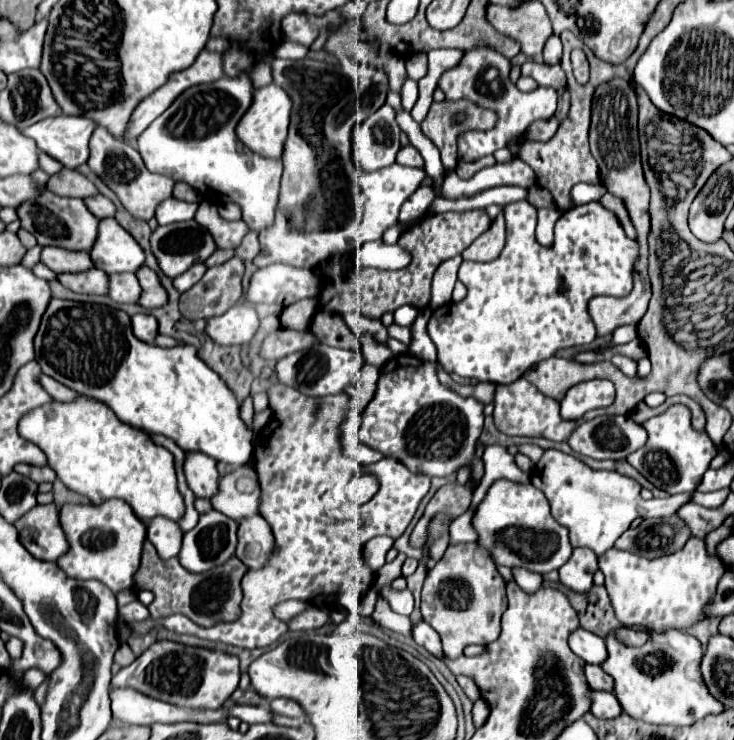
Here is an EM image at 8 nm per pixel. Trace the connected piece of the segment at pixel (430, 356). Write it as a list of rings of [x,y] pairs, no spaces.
[[[425,308],[423,312],[419,312],[415,324],[411,326],[413,342],[411,342],[409,350],[419,360],[435,360],[437,358],[435,346],[431,344],[431,338],[427,336],[427,320],[429,320],[429,316],[431,316],[431,308]]]

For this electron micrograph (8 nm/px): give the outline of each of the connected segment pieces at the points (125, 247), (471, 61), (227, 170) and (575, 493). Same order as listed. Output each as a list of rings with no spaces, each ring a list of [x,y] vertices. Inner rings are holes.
[[[103,218],[99,220],[99,234],[97,240],[89,252],[95,268],[101,268],[105,274],[115,274],[115,272],[135,272],[143,262],[143,250],[139,248],[139,244],[135,242],[135,238],[131,234],[127,234],[127,230],[123,230],[113,218]]]
[[[487,44],[475,46],[463,54],[461,64],[449,68],[447,72],[441,74],[439,78],[439,88],[445,92],[449,100],[461,100],[467,98],[481,108],[491,108],[497,112],[497,128],[487,130],[487,132],[467,132],[459,138],[459,162],[463,160],[479,160],[483,156],[493,154],[499,148],[505,148],[511,140],[519,138],[525,134],[527,126],[535,120],[545,120],[555,114],[557,108],[557,90],[553,88],[543,88],[539,86],[533,92],[521,92],[515,88],[515,84],[509,80],[509,70],[511,62],[497,52],[495,48],[489,48]],[[491,70],[491,72],[489,72]]]
[[[253,66],[235,78],[223,76],[211,84],[187,88],[143,130],[137,138],[137,150],[147,170],[191,184],[213,204],[239,204],[243,222],[259,232],[259,228],[265,228],[273,220],[283,164],[247,150],[235,136],[235,126],[253,100],[251,70]]]
[[[545,450],[539,466],[531,472],[531,484],[539,488],[551,504],[555,520],[569,530],[571,546],[587,546],[597,556],[607,552],[615,540],[631,526],[635,518],[663,518],[675,514],[683,504],[691,502],[693,492],[667,496],[663,500],[653,498],[651,502],[639,496],[641,486],[627,476],[613,470],[591,470],[581,460],[559,450]]]

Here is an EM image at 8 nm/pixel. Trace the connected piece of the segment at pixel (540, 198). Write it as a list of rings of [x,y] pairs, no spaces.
[[[537,184],[529,188],[527,200],[529,200],[535,208],[541,208],[541,206],[551,206],[551,208],[553,208],[553,206],[555,206],[553,200],[551,200],[551,194],[549,194],[545,188],[539,188]]]

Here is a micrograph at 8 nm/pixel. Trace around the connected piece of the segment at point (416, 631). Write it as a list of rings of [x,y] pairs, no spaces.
[[[425,620],[413,624],[413,630],[411,630],[411,632],[413,632],[413,640],[415,640],[419,646],[427,648],[433,656],[441,658],[443,650],[441,650],[441,644],[439,644],[439,634],[437,634]]]

